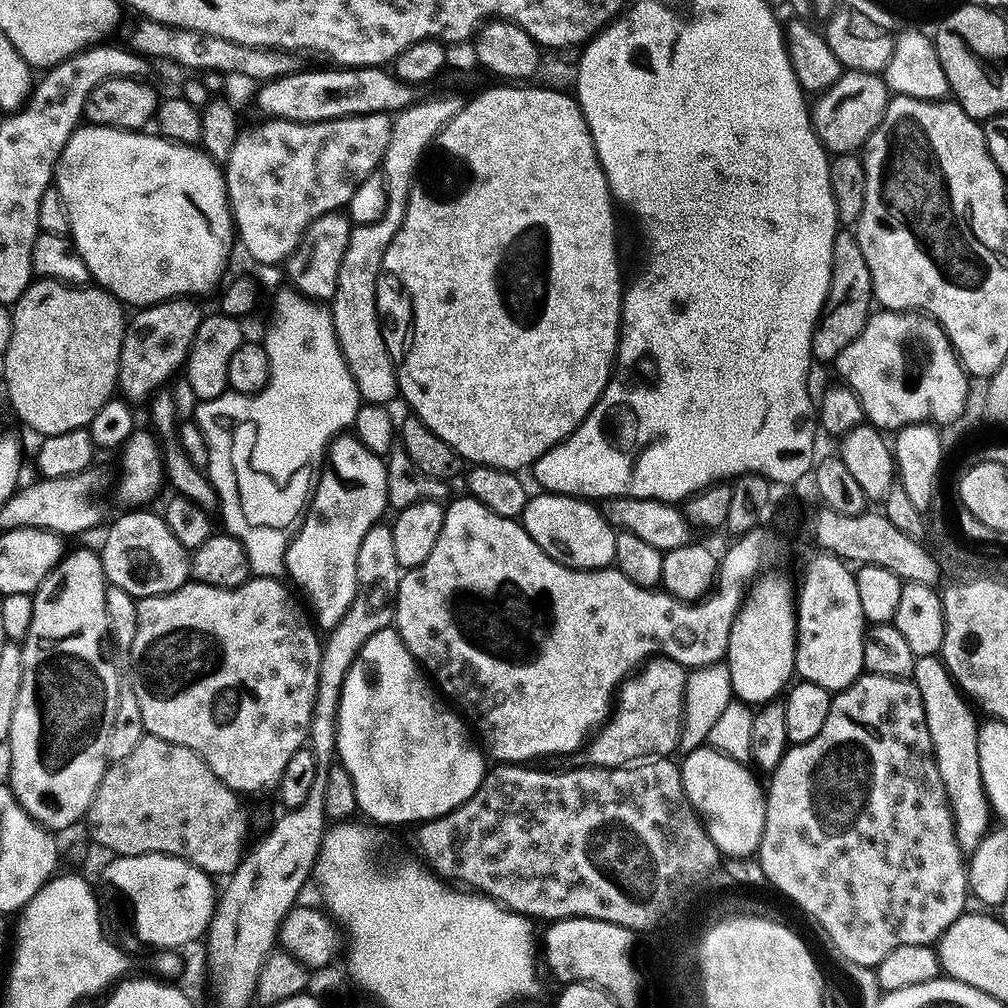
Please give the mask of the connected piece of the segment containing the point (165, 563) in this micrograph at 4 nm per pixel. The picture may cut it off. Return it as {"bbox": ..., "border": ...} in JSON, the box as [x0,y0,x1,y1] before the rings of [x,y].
{"bbox":[100,510,190,601],"border":[[[128,510],[121,520],[112,524],[108,537],[104,540],[104,548],[100,552],[100,561],[104,563],[104,573],[111,587],[126,590],[126,594],[136,597],[137,601],[155,596],[168,596],[183,588],[190,580],[190,553],[184,549],[182,542],[170,534],[170,526],[163,515],[152,513],[152,510]]]}

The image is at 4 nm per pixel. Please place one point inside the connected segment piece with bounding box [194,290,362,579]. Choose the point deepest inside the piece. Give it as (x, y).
(263, 449)

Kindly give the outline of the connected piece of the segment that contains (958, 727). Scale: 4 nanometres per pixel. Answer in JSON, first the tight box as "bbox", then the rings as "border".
{"bbox":[914,656,994,854],"border":[[[921,656],[917,659],[914,683],[918,686],[918,690],[922,694],[922,702],[926,706],[930,738],[936,747],[936,761],[940,767],[942,782],[946,786],[946,794],[950,798],[952,812],[955,814],[956,837],[959,840],[960,848],[966,854],[973,854],[980,844],[985,843],[990,820],[994,818],[982,782],[982,766],[978,758],[978,738],[980,737],[981,721],[976,720],[977,713],[974,711],[973,705],[968,697],[961,692],[958,685],[953,682],[952,675],[949,674],[948,668],[940,656]]]}

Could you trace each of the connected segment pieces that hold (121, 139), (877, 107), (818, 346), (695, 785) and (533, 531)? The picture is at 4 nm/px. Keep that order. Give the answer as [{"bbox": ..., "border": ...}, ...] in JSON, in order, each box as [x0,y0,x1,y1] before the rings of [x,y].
[{"bbox":[58,127,238,310],"border":[[[81,127],[70,138],[66,150],[60,155],[58,165],[58,187],[70,218],[72,243],[86,262],[93,281],[132,310],[152,308],[156,304],[165,304],[167,300],[201,298],[200,296],[210,295],[212,291],[215,293],[225,279],[224,271],[227,270],[228,263],[232,260],[232,247],[237,247],[238,244],[236,222],[232,218],[232,205],[228,202],[228,181],[221,165],[212,160],[207,152],[199,147],[190,144],[175,144],[159,134],[147,136],[148,134],[144,130],[124,131],[118,128]]]},{"bbox":[811,71,890,156],"border":[[[845,71],[842,79],[836,80],[819,93],[820,101],[811,105],[812,127],[829,153],[836,156],[856,154],[868,143],[878,130],[888,109],[890,93],[883,75]]]},{"bbox":[812,246,874,364],"border":[[[849,246],[843,249],[842,262],[837,263],[832,278],[832,289],[828,291],[828,300],[824,304],[824,317],[821,319],[812,339],[812,355],[824,364],[839,361],[846,349],[860,336],[860,332],[874,312],[872,279],[870,266],[862,258],[862,250]]]},{"bbox":[681,746,768,860],"border":[[[711,746],[685,755],[681,763],[683,788],[711,840],[720,851],[721,857],[733,860],[747,860],[759,851],[766,830],[768,801],[765,789],[749,771],[748,764],[734,762],[726,754],[717,752]]]},{"bbox":[522,495,618,572],"border":[[[533,495],[529,499],[522,517],[522,523],[524,529],[530,534],[530,538],[534,538],[534,542],[538,542],[538,546],[550,558],[554,558],[554,562],[558,562],[567,568],[575,568],[578,572],[598,572],[611,569],[615,565],[618,533],[616,529],[610,526],[610,522],[604,517],[603,511],[597,505],[596,508],[592,505],[595,503],[574,496],[539,495]]]}]

